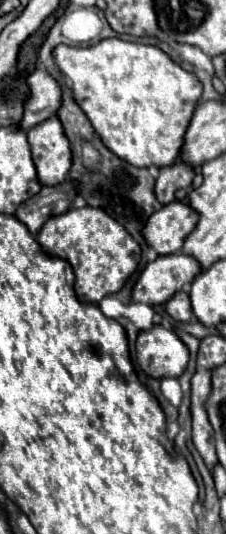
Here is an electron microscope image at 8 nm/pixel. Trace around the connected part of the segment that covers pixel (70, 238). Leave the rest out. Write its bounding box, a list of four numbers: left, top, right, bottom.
[36,206,142,304]

